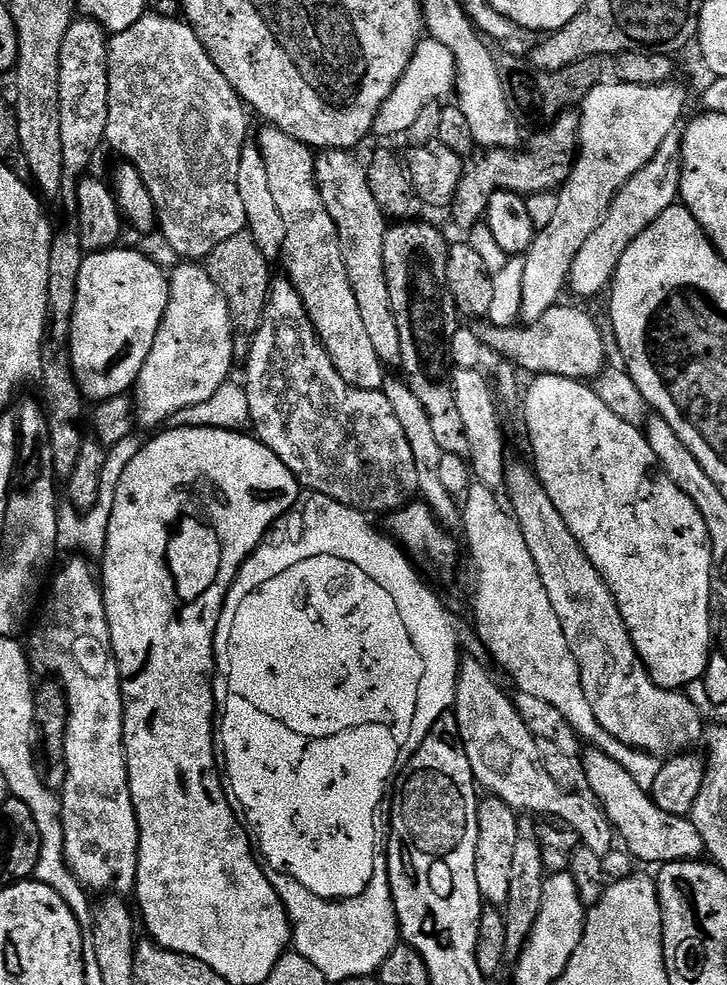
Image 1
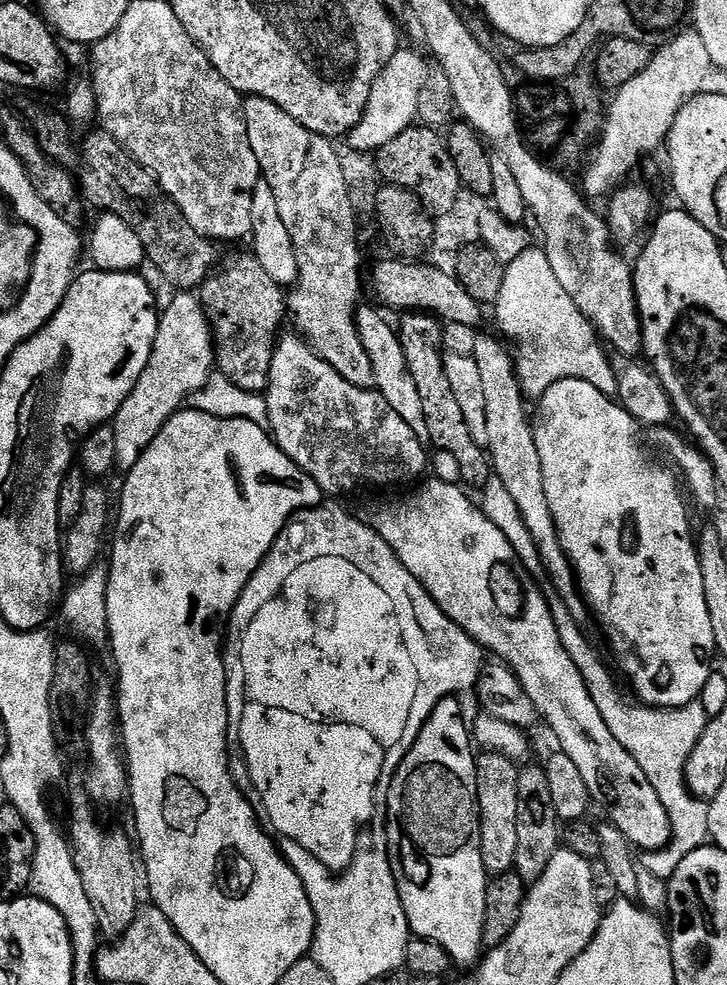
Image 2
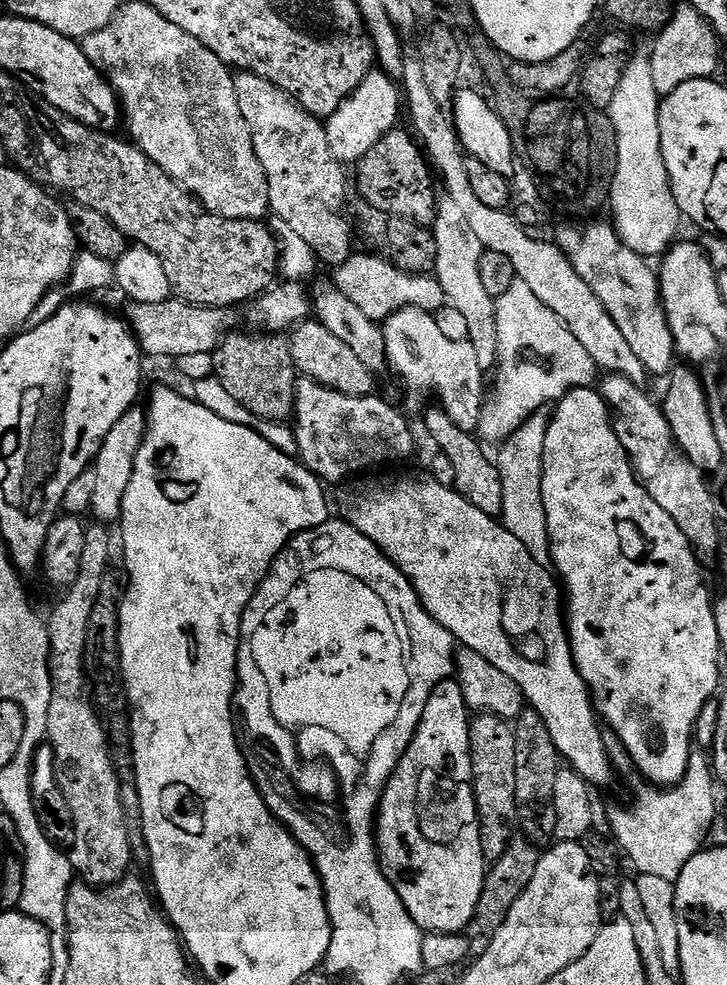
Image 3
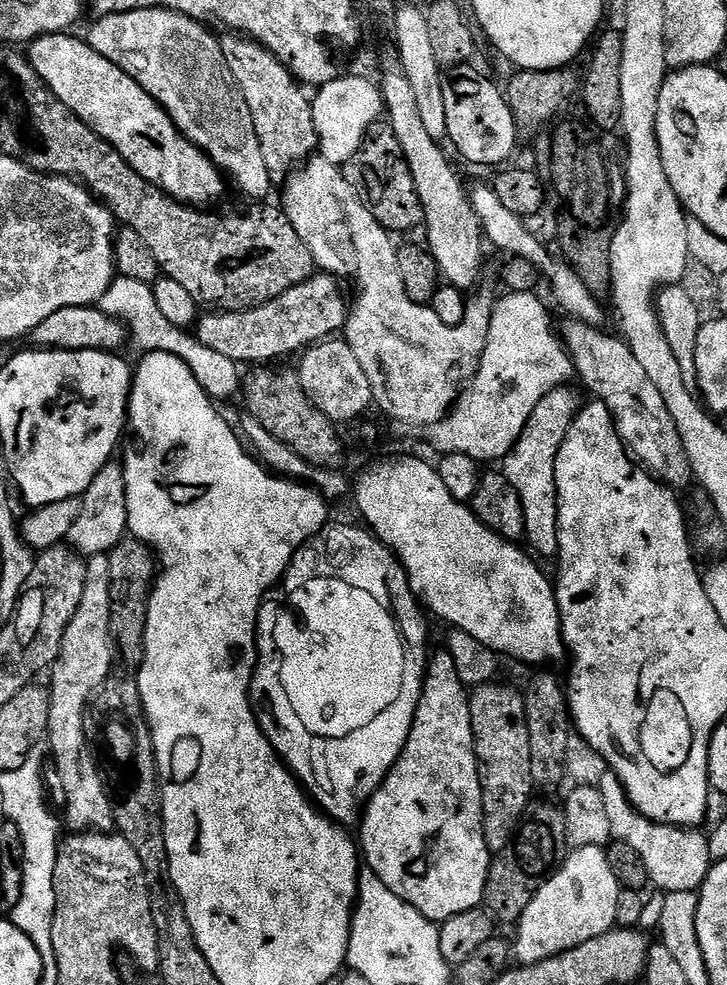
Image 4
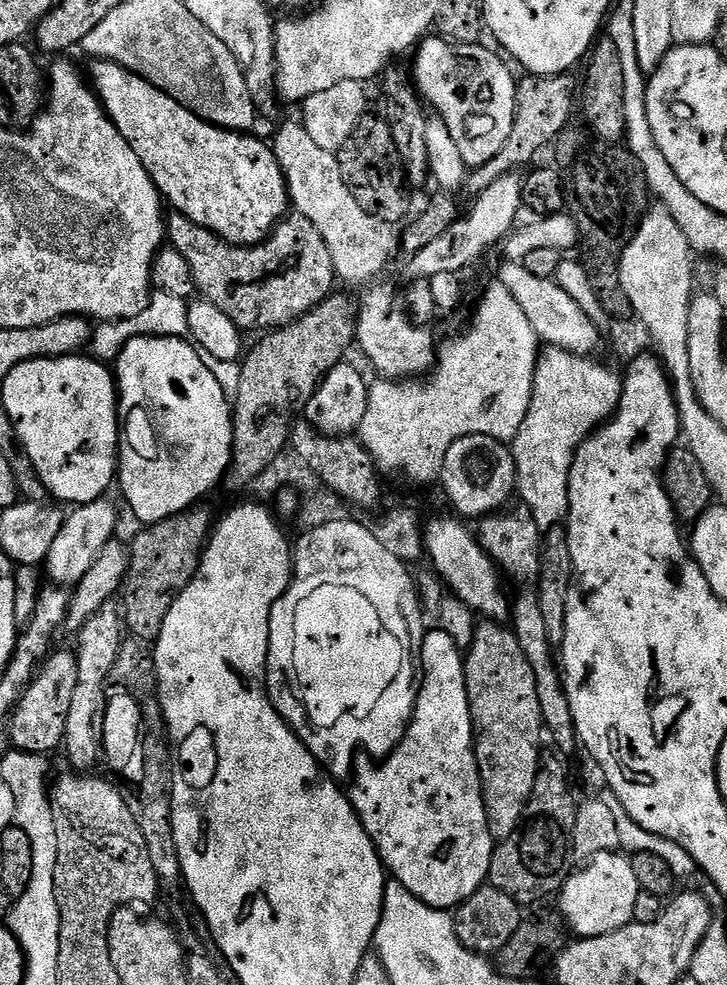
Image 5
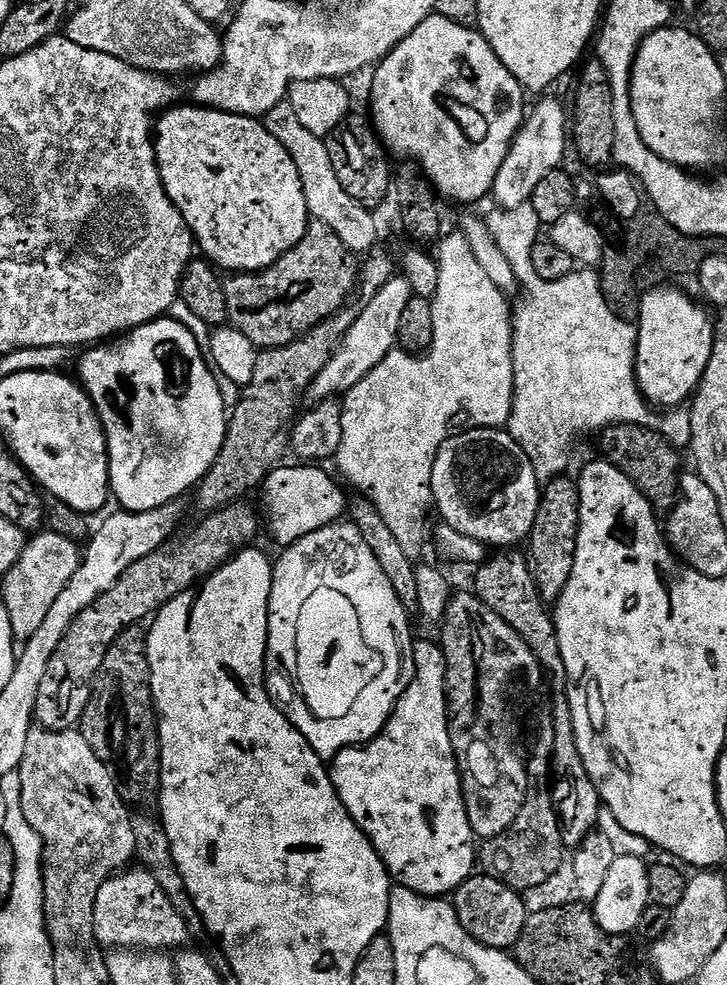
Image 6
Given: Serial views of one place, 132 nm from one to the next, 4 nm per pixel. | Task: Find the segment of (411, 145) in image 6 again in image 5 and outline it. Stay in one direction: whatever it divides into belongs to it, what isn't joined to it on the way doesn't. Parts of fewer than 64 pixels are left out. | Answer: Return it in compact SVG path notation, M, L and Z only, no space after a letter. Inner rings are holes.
M432 34L414 52L415 86L420 96L440 111L439 119L446 122L450 138L454 138L469 169L490 162L504 148L516 117L517 77L512 77L511 70L482 45L457 44Z

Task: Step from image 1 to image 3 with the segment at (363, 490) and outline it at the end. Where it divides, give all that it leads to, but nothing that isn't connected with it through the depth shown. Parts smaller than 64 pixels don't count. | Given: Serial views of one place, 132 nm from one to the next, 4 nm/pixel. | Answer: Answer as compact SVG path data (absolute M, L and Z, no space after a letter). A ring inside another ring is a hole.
M301 379L298 384L298 395L296 397L295 407L298 411L294 416L294 431L296 433L296 443L298 447L298 456L304 467L309 468L311 472L320 477L321 481L328 480L344 480L359 477L361 474L368 474L371 468L380 468L383 464L392 464L395 460L404 460L412 452L412 428L408 425L408 420L395 408L392 404L387 404L384 400L379 400L379 395L370 396L351 396L350 394L342 394L338 390L328 388L325 384L320 384L317 380Z

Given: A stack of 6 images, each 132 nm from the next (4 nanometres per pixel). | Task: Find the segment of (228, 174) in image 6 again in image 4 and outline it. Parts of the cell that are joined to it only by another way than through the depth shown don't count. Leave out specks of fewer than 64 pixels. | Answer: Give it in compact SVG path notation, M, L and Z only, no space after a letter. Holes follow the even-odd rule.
M53 34L51 36L40 36L27 45L26 55L28 59L31 60L34 70L46 82L48 89L51 90L52 93L54 93L54 95L56 95L57 98L61 100L61 102L64 103L67 108L73 112L73 114L75 114L75 116L80 117L85 124L89 125L92 131L97 132L102 139L107 140L108 143L112 144L116 148L116 151L122 154L124 161L126 161L126 163L129 164L138 174L151 178L157 185L159 185L159 187L163 188L169 196L173 196L176 200L183 203L193 206L211 205L208 204L211 200L216 200L223 194L224 180L226 181L225 173L218 167L215 159L209 156L204 149L199 148L193 140L189 140L188 137L181 132L180 127L173 122L172 115L168 113L166 109L163 108L161 104L159 104L153 96L151 96L151 94L148 93L147 90L135 80L133 76L128 74L126 70L119 68L119 66L117 66L114 62L110 62L104 58L102 54L95 52L93 48L88 45L87 39L80 37L79 40L78 37L72 35L73 34Z

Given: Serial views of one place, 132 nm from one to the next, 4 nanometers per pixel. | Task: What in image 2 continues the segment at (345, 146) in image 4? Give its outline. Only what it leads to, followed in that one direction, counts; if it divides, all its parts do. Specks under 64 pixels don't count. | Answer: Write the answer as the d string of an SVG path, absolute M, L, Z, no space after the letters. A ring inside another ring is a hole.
M407 46L401 47L394 58L386 62L382 74L378 74L370 90L370 102L366 102L366 110L358 126L354 126L354 130L346 137L347 147L354 151L376 154L382 146L394 142L394 138L415 125L418 98L422 98L422 86L426 86L429 67L429 61L424 61L418 53L411 52Z

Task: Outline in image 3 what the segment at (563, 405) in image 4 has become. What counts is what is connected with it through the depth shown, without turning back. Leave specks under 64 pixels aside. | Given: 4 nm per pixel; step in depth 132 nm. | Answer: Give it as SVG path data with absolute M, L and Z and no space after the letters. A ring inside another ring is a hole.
M548 410L530 414L530 418L518 426L516 433L499 445L500 453L494 456L504 490L502 523L510 530L510 534L514 534L514 538L518 538L518 542L526 546L526 550L530 550L534 562L545 566L552 564L552 539L548 533L548 518L542 494L546 432L552 417L553 413Z

